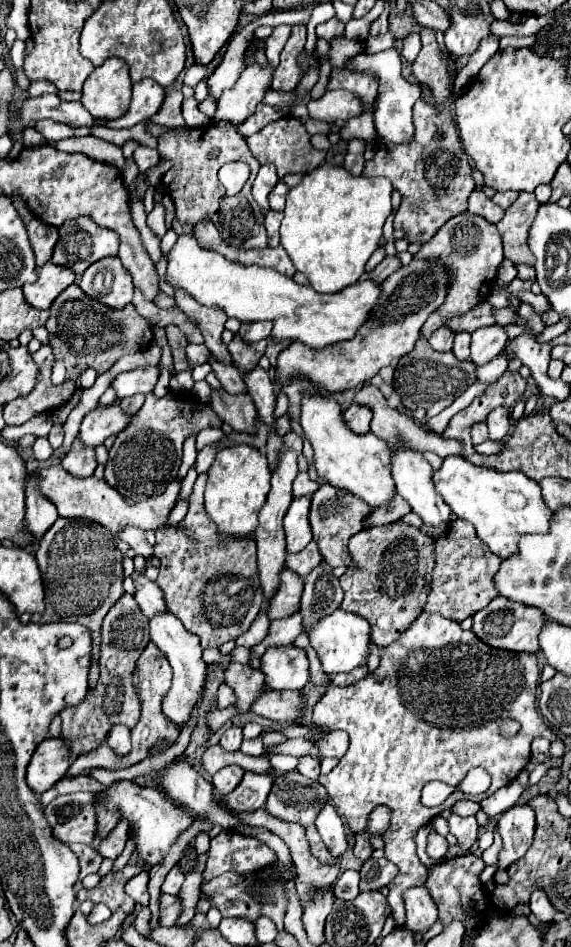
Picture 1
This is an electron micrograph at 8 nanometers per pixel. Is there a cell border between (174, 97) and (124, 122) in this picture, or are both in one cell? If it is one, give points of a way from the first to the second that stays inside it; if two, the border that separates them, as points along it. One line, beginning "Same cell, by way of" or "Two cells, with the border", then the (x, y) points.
Two cells, with the border (150, 120), (150, 118), (152, 118), (152, 116), (154, 116), (154, 114), (158, 112), (158, 110), (161, 108), (163, 99), (165, 98), (165, 92)

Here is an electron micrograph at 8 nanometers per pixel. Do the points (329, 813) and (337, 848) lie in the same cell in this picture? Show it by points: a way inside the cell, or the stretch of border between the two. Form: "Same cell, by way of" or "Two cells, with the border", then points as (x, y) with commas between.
Same cell, by way of (338, 847)

